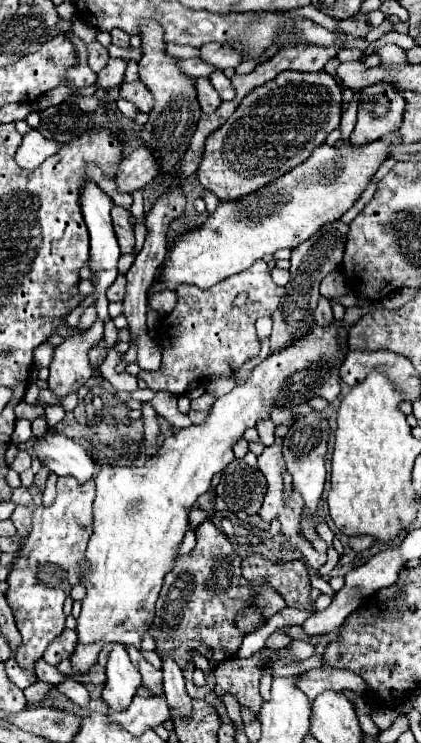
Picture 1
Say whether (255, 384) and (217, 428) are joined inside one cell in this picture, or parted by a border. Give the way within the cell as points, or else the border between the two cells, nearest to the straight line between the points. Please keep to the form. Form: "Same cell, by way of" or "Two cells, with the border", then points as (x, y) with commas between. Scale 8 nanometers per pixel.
Same cell, by way of (238, 406)

